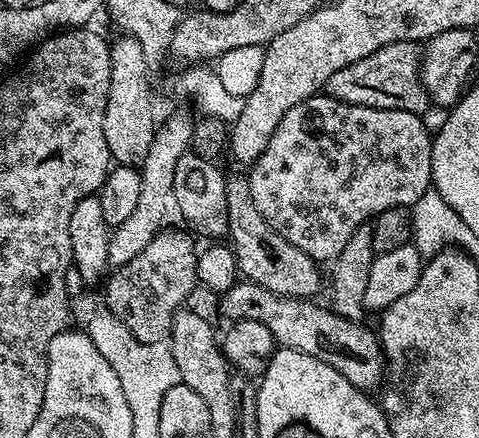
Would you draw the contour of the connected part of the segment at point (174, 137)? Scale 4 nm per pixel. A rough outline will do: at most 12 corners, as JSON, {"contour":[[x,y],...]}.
{"contour":[[194,117],[159,122],[138,166],[135,210],[108,234],[120,269],[165,228],[174,171],[189,152]]}

